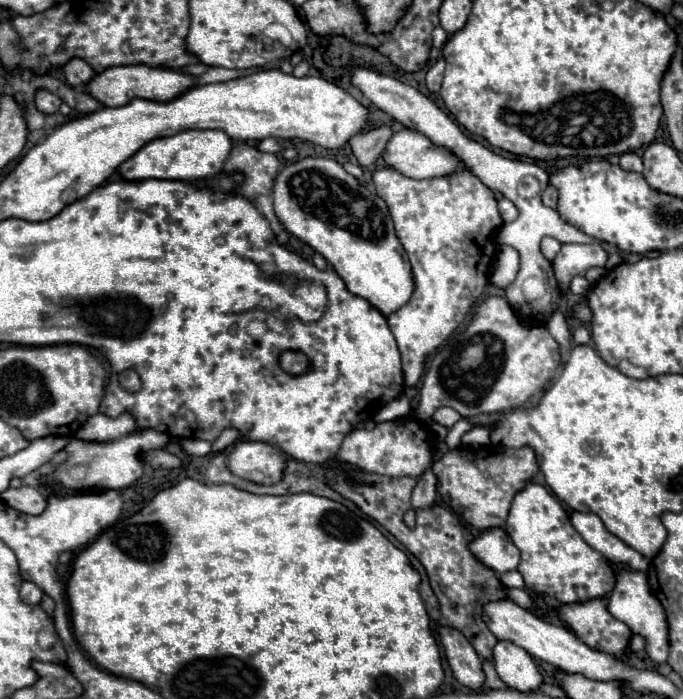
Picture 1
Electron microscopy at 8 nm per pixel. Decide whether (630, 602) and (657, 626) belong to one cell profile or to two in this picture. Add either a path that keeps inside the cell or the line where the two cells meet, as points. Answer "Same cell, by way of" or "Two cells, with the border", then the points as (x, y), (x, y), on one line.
Same cell, by way of (642, 614)

